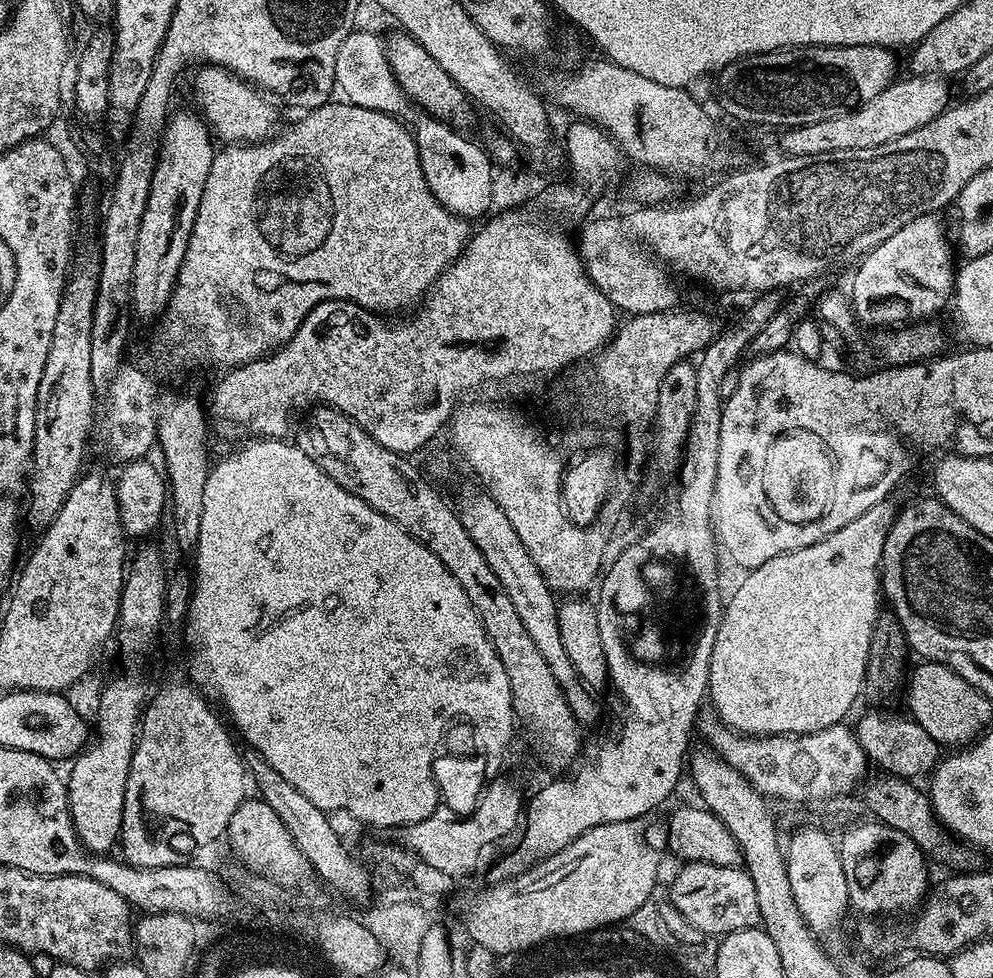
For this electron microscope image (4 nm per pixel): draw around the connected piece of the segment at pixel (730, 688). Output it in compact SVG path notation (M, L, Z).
M883 502L878 506L870 506L866 514L854 518L854 522L846 522L834 534L814 542L810 546L802 546L802 550L790 550L778 554L778 558L770 558L770 562L762 562L762 566L751 569L748 576L732 592L728 605L724 608L720 620L716 624L714 650L710 658L710 674L708 675L707 699L712 700L716 707L715 715L721 724L727 724L736 732L743 732L745 736L801 736L810 734L814 730L826 730L826 726L834 726L845 719L844 715L856 704L860 696L860 687L866 684L868 672L868 654L872 645L872 630L876 625L876 617L882 606L882 580L878 575L884 559L884 543L888 537L888 530L896 520L897 505Z

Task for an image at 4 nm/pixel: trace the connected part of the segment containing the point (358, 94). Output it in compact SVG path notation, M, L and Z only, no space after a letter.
M352 31L342 42L336 59L336 88L344 91L343 99L349 104L386 112L390 116L404 118L410 109L410 101L398 86L386 58L385 41L375 32Z

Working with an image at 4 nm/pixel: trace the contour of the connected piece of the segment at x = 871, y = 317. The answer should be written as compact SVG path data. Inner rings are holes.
M929 214L914 218L914 222L906 222L898 234L890 234L886 242L855 265L850 299L852 311L861 325L892 330L897 326L927 321L943 304L945 307L954 291L954 248L949 233L947 236L940 225L940 218Z

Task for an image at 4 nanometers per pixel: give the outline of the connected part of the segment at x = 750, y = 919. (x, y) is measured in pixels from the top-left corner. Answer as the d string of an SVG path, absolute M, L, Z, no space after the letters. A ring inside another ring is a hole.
M689 861L681 868L668 892L668 899L698 930L719 937L760 924L758 894L747 869L737 865L718 867L700 861Z

